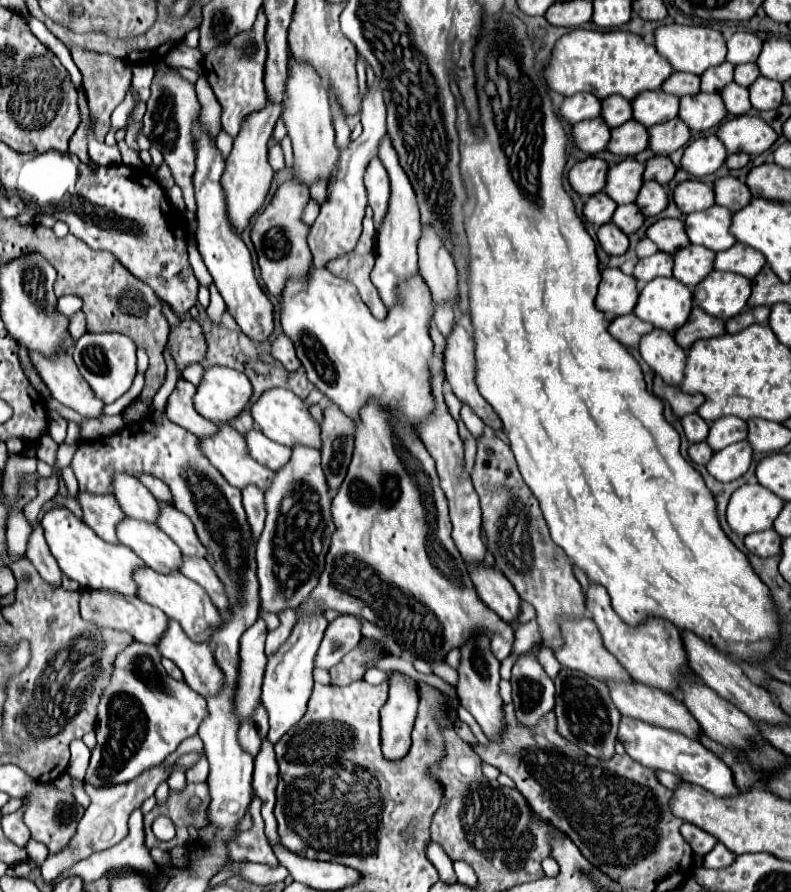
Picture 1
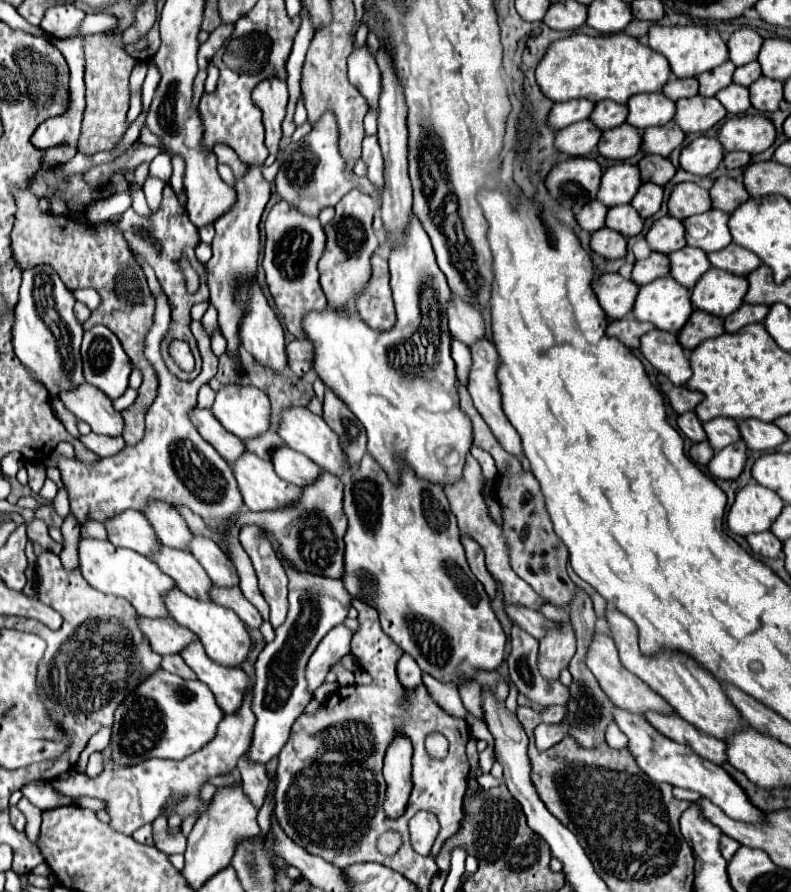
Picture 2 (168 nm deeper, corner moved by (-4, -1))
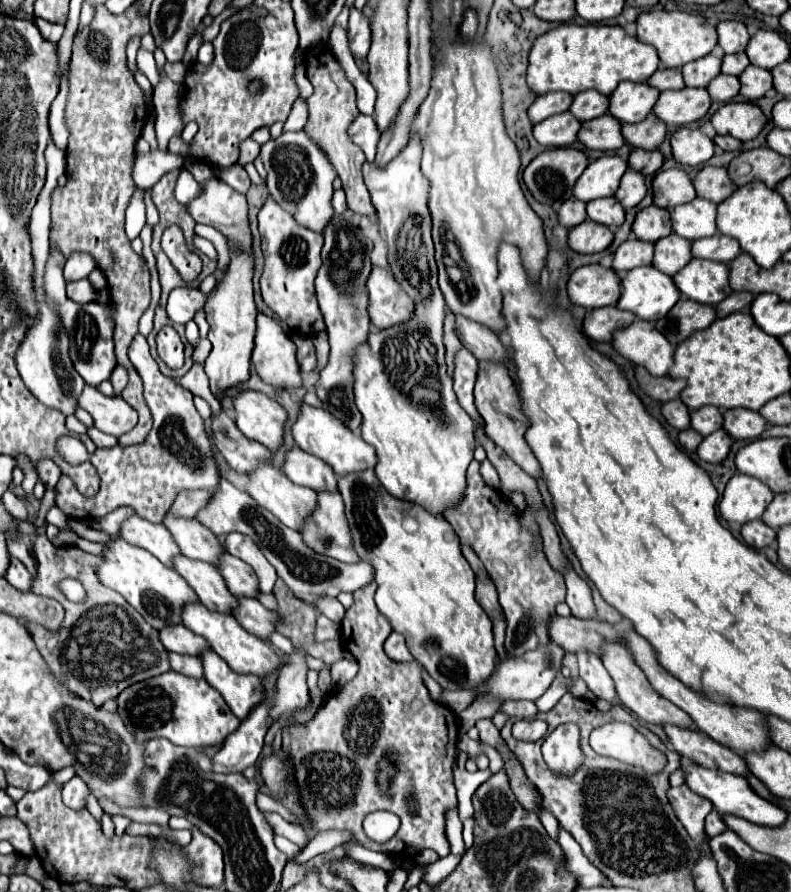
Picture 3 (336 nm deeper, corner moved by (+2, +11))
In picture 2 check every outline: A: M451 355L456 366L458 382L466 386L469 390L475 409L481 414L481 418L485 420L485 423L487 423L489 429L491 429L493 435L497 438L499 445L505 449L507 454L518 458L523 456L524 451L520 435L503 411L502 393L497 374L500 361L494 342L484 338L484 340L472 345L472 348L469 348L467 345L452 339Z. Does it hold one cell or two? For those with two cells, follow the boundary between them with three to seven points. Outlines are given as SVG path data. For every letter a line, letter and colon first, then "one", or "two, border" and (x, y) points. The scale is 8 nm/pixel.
A: two, border (470, 348), (472, 363), (466, 386)

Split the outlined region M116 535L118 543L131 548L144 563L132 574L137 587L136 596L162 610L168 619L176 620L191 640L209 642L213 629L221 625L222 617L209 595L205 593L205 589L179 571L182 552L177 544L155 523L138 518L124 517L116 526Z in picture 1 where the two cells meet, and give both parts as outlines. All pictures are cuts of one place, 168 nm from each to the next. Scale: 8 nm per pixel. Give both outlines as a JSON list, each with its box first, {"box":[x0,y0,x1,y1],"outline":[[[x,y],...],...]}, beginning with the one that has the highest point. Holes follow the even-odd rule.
[{"box":[116,517,181,571],"outline":[[[124,517],[116,526],[118,543],[131,548],[144,565],[155,571],[179,571],[181,549],[155,523]]]},{"box":[132,565,221,642],"outline":[[[143,565],[135,569],[132,578],[137,587],[136,596],[143,602],[162,610],[168,619],[176,620],[191,640],[209,642],[213,629],[221,625],[220,612],[214,607],[209,595],[205,593],[205,589],[188,576],[184,576],[181,571],[162,573]]]}]

